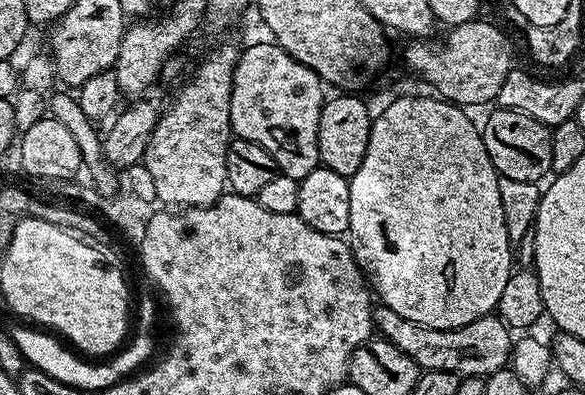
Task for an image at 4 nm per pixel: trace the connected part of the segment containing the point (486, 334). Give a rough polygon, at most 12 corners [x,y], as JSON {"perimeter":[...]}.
{"perimeter":[[387,305],[377,332],[422,371],[485,379],[511,364],[497,315],[464,327],[412,323]]}

